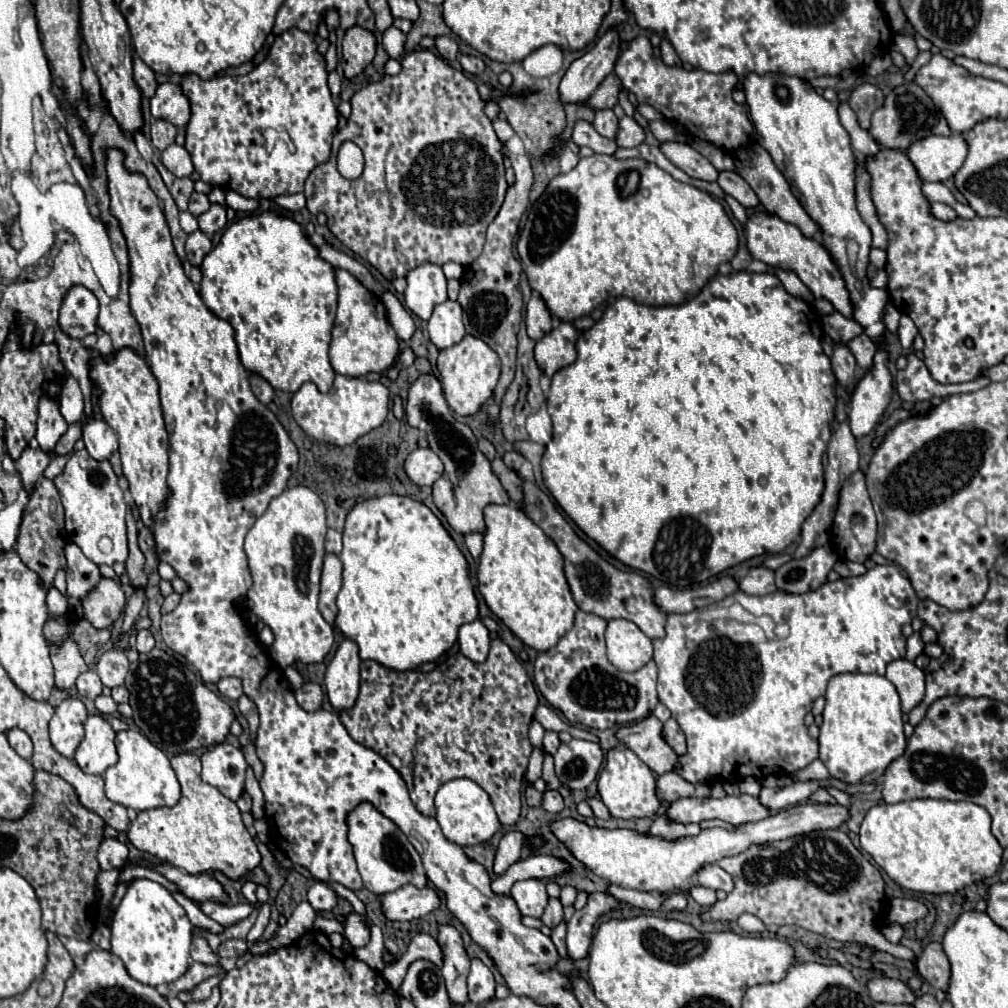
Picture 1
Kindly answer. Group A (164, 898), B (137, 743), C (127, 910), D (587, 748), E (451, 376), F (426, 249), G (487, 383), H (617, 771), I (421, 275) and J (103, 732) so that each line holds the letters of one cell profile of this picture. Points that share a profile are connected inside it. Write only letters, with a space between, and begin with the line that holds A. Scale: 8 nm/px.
A C
B
D
E G
F
H
I
J

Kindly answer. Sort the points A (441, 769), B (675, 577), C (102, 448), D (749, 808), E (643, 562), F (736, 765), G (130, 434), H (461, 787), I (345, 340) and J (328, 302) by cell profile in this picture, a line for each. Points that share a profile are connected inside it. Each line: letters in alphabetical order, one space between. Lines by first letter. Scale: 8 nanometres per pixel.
A
B E
C
D
F
G
H
I
J

